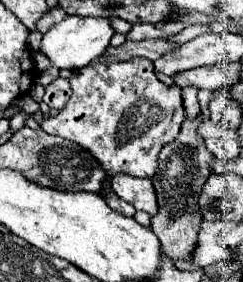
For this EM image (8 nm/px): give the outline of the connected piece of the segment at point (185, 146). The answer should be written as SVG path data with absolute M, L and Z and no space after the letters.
M201 113L195 119L183 121L177 139L173 139L161 149L155 177L151 177L155 193L157 193L157 205L159 205L159 213L151 217L151 231L155 227L155 235L159 237L159 243L163 245L163 253L175 261L177 259L189 261L191 249L195 249L199 225L203 221L197 201L199 201L203 183L211 175L213 153L205 147L203 137L197 133L197 127L201 125L201 121L203 121Z

